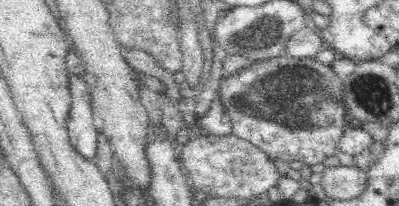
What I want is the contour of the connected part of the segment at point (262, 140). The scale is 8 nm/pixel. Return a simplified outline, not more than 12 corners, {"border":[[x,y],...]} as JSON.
{"border":[[316,59],[222,79],[234,135],[280,166],[334,156],[342,81]]}

